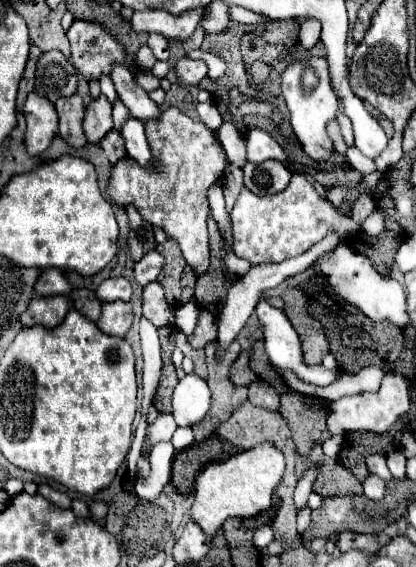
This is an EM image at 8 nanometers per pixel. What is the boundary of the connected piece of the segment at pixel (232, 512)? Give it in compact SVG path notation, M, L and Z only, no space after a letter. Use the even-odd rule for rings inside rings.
M270 443L236 453L226 461L210 463L196 479L196 499L190 517L200 523L208 539L214 539L228 517L252 517L270 507L270 495L280 483L284 467L284 455Z

